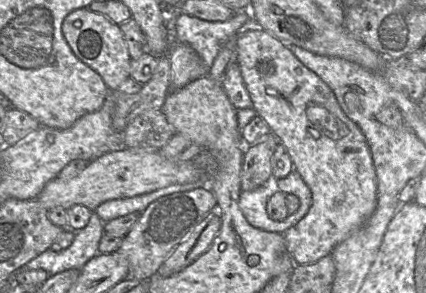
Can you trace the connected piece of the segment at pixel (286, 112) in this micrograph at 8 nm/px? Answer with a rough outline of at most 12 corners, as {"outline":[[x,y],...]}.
{"outline":[[237,35],[253,109],[312,193],[283,233],[315,263],[376,208],[367,140],[281,40]]}

